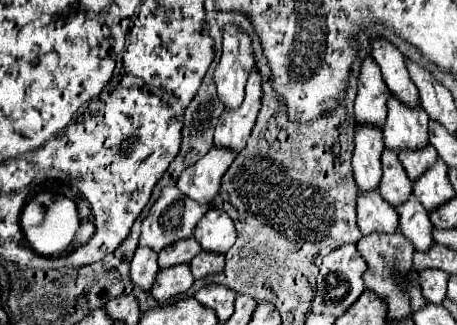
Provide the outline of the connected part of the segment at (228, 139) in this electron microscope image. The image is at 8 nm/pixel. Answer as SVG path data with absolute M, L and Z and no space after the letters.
M254 68L246 82L246 96L242 106L238 106L238 110L224 110L222 118L218 120L218 126L214 132L216 146L232 148L236 152L240 152L246 146L246 140L250 138L250 130L260 110L260 100L262 100L260 84L262 84L262 78Z

